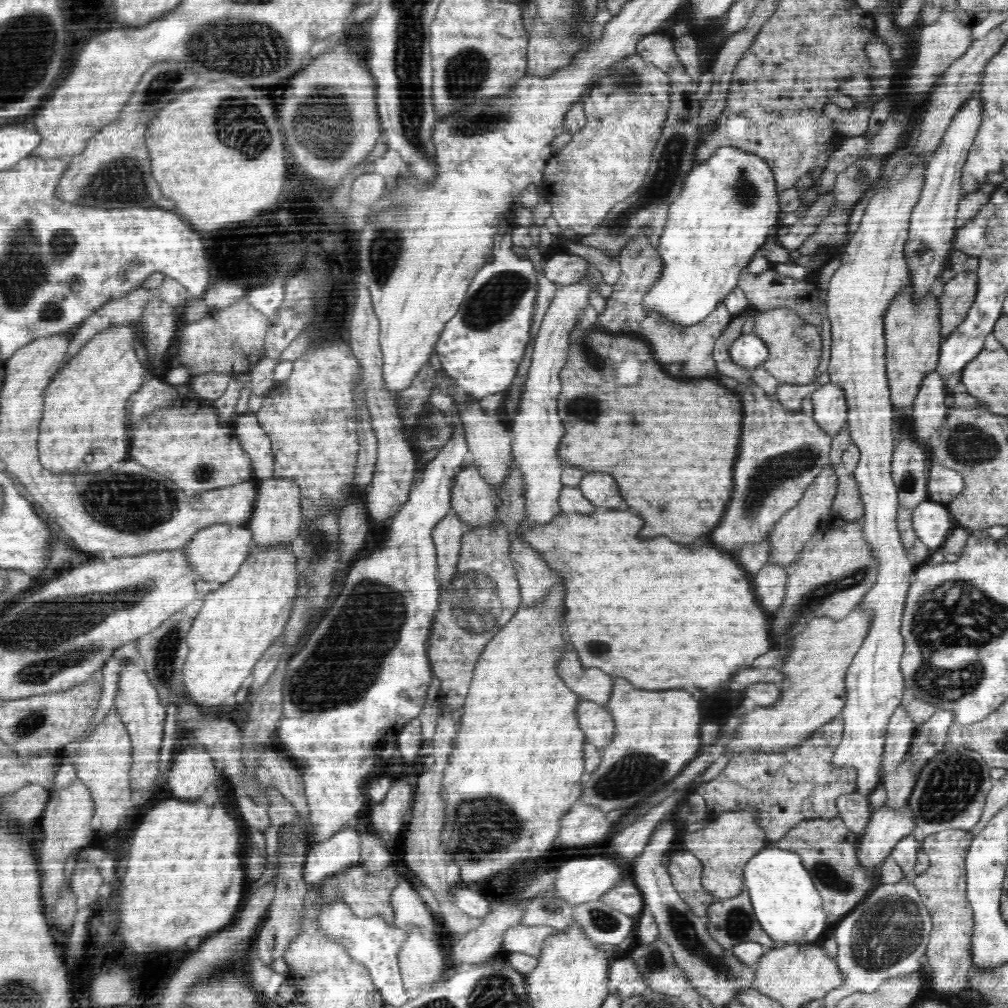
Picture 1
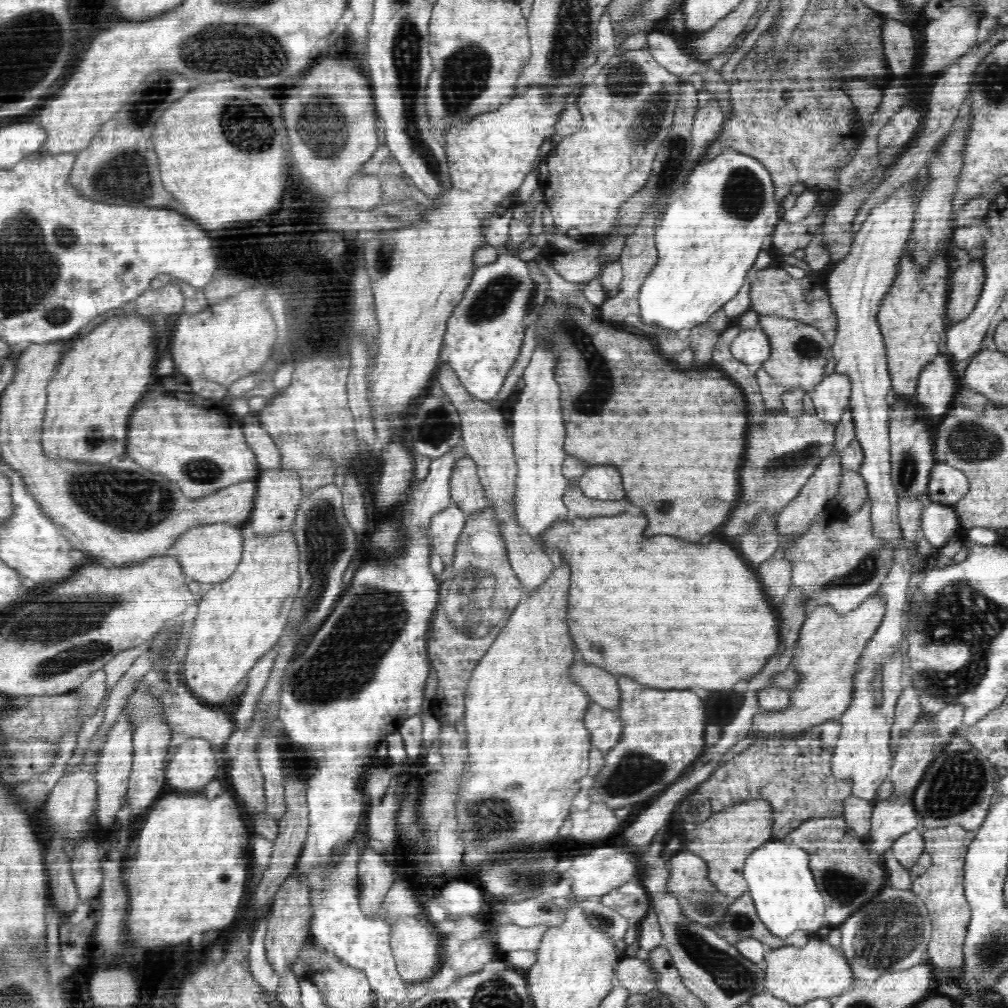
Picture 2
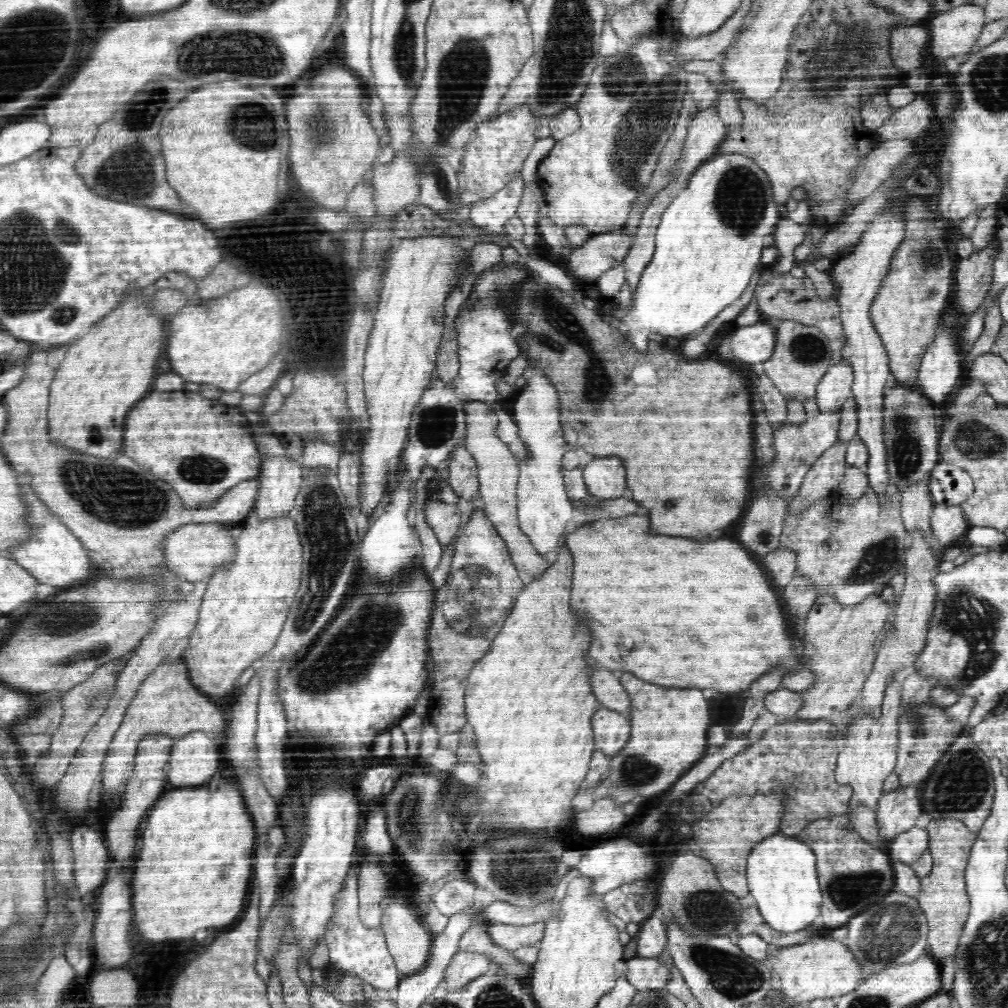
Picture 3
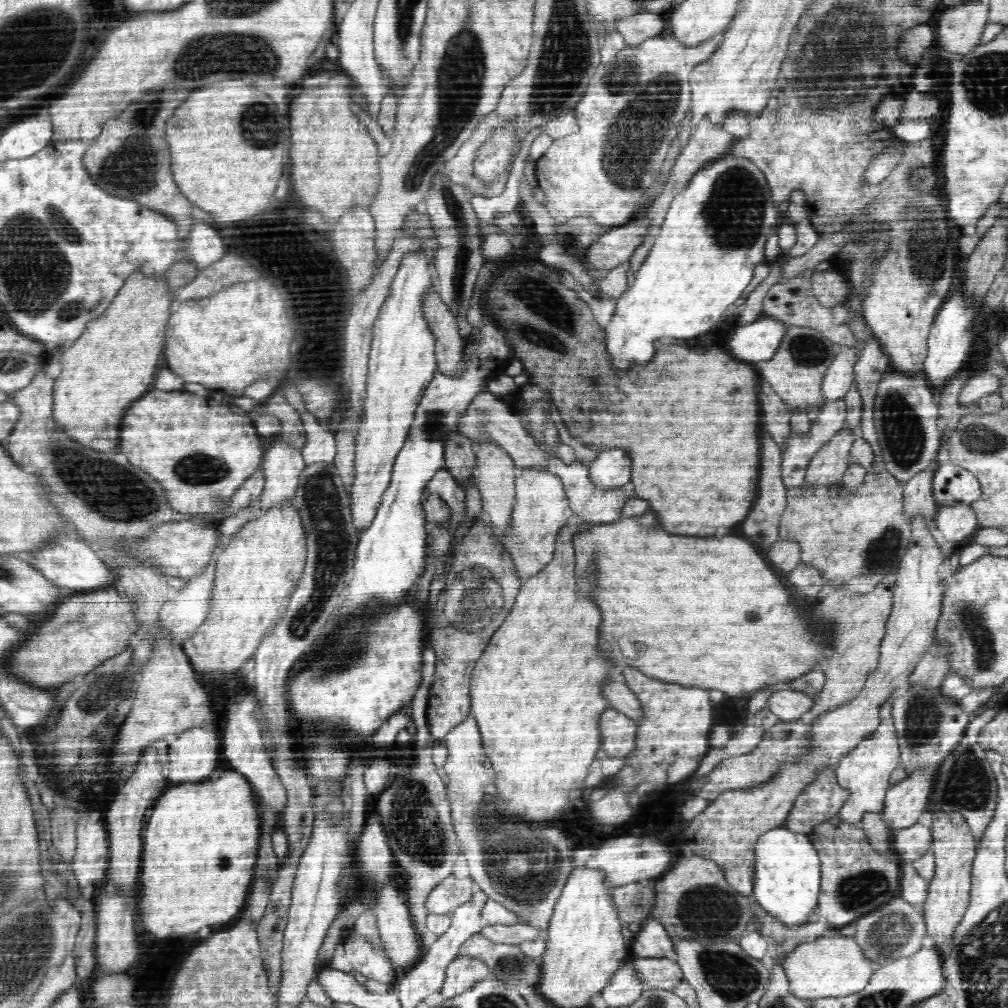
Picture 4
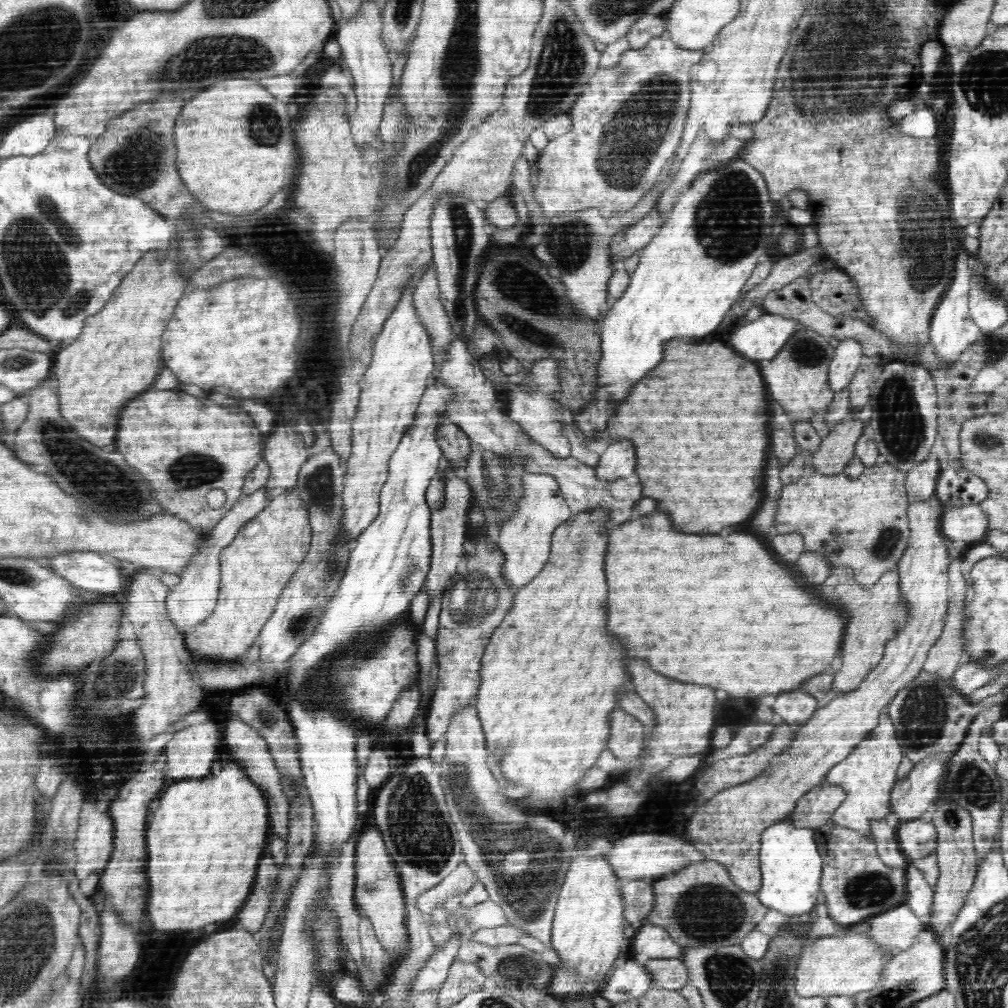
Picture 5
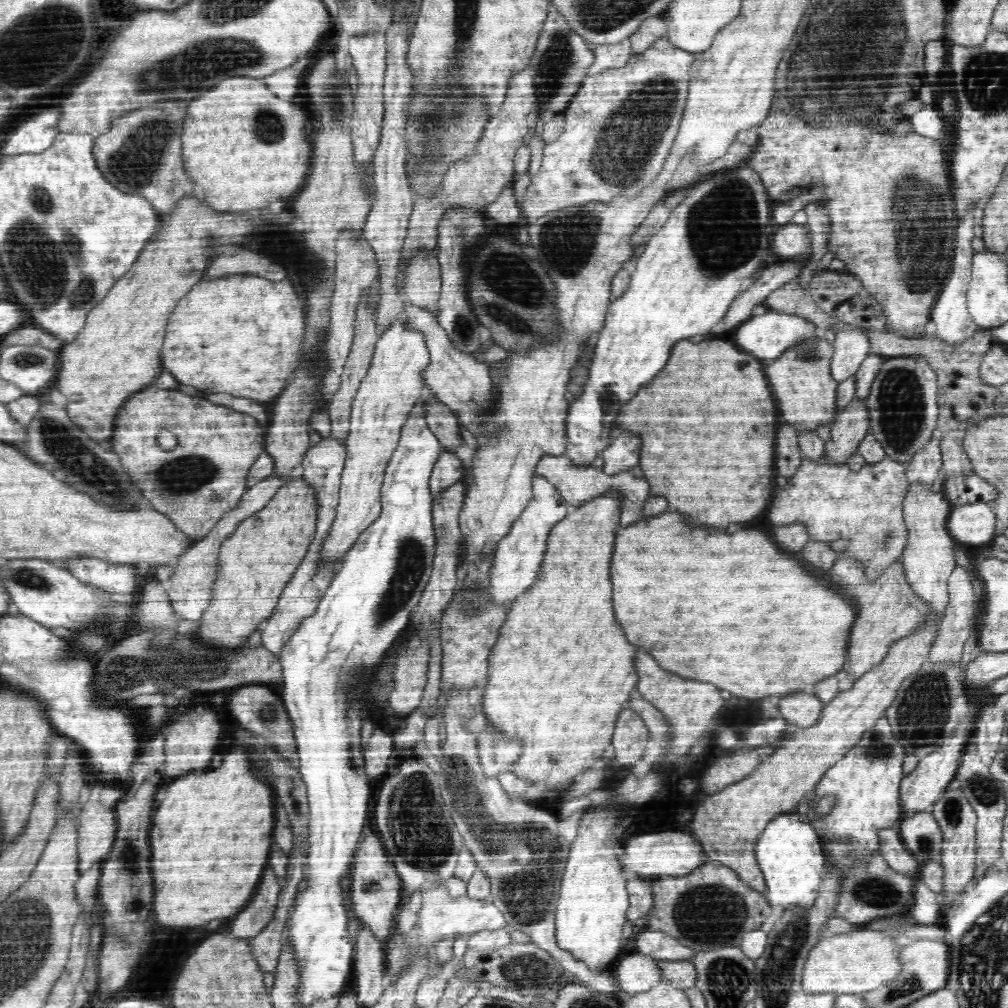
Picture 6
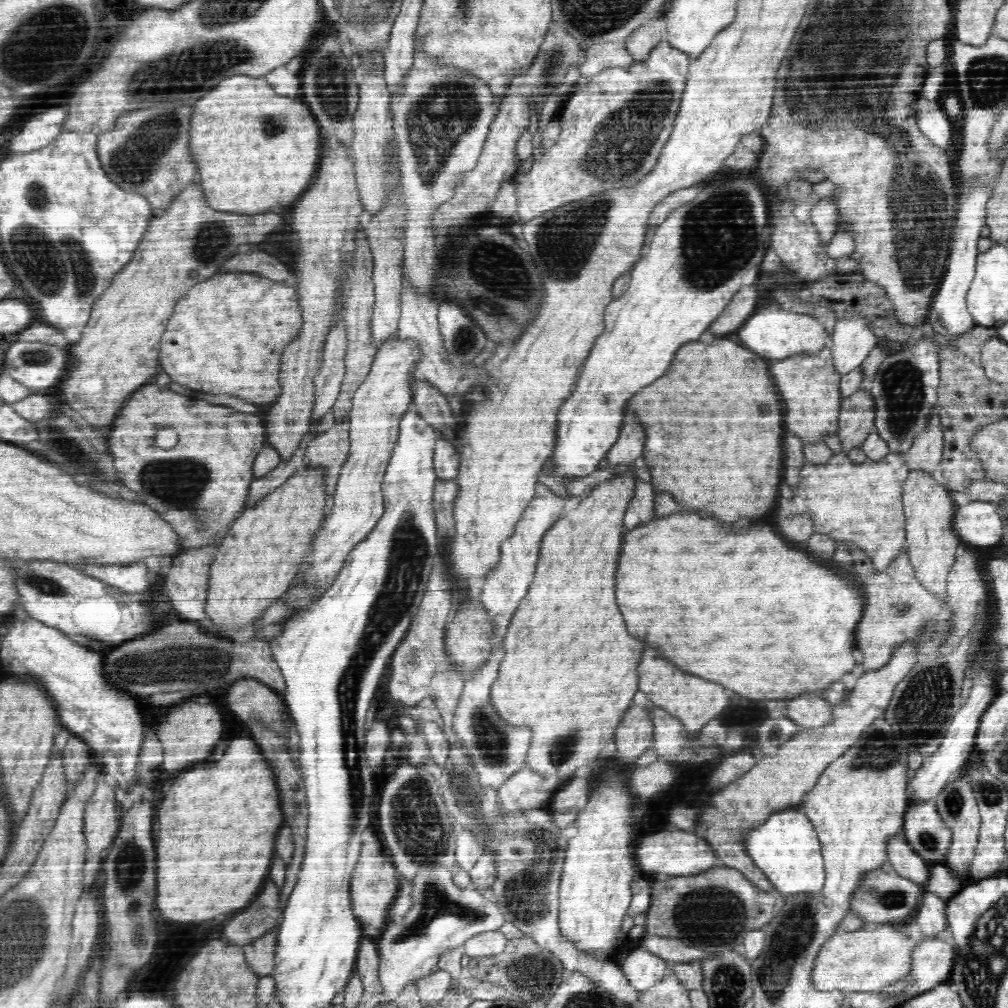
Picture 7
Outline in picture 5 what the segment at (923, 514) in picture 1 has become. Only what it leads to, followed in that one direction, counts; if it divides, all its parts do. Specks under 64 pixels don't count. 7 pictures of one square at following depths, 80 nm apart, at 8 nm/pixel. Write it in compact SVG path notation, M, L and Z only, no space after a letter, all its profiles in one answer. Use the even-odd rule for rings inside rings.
M979 504L947 507L941 516L941 534L969 545L982 542L989 531L987 514Z

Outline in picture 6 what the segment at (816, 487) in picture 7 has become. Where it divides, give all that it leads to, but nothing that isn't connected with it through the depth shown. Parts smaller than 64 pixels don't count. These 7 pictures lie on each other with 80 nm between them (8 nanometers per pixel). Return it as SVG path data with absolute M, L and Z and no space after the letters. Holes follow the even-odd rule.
M885 457L880 462L866 463L858 472L852 472L847 463L814 462L805 458L798 470L791 476L784 490L774 494L774 506L768 510L768 518L776 526L804 524L809 540L825 542L837 554L845 553L860 559L865 565L868 579L878 578L885 570L901 560L908 540L908 529L903 514L903 499L909 482L906 478L907 467L897 459Z

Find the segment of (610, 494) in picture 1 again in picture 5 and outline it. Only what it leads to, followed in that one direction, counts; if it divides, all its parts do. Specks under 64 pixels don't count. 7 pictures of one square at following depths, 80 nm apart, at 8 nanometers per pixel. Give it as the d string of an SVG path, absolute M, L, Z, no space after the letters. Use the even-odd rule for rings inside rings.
M632 442L610 443L594 467L598 480L614 482L618 478L630 478L636 466L636 454Z

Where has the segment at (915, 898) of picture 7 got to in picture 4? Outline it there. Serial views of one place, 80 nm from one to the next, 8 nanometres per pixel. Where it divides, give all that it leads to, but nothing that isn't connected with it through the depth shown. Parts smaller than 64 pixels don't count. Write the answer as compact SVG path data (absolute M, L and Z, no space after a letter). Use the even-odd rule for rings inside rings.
M830 817L808 832L821 860L820 918L834 926L834 931L856 922L900 894L901 868L872 848L865 832L852 823Z

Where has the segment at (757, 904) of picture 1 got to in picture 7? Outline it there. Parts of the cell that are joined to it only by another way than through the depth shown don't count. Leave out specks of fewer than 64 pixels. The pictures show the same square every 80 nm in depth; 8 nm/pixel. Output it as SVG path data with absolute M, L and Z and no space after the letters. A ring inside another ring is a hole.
M801 807L783 809L782 812L770 814L766 822L752 826L743 835L742 844L754 864L773 884L780 903L796 894L816 894L818 890L822 890L825 883L822 844L813 823Z

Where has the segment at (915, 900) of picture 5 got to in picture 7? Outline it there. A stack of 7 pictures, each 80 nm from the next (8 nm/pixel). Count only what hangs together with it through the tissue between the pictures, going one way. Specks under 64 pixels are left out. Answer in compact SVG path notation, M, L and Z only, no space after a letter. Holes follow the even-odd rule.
M924 890L914 916L914 920L920 925L923 936L934 936L934 934L946 930L948 927L946 909L947 900Z

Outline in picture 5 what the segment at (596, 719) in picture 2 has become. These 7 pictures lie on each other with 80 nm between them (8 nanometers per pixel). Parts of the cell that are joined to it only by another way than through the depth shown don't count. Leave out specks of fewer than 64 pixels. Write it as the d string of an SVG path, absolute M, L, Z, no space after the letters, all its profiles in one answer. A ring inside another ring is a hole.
M616 709L610 714L610 728L608 750L629 766L638 762L644 748L646 727L634 716Z

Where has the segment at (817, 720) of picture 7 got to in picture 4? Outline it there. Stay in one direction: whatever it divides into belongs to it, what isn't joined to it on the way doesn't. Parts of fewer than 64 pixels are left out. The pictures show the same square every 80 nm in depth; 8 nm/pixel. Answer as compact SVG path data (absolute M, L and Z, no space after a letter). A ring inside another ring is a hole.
M787 687L782 692L774 692L767 702L768 709L776 714L780 721L786 722L801 720L814 706L811 696Z

